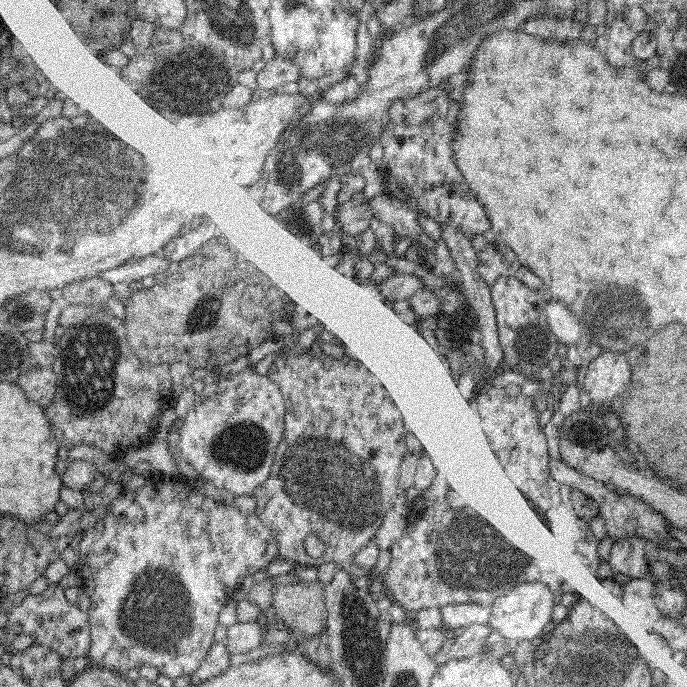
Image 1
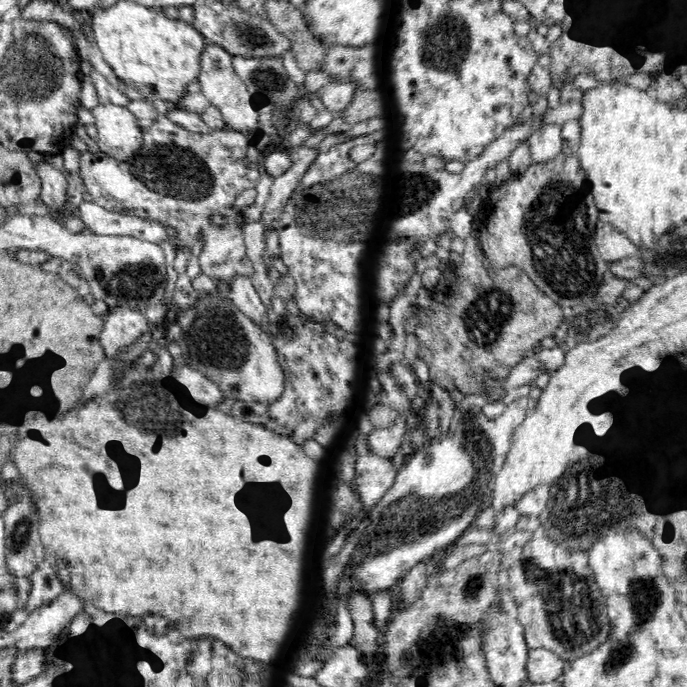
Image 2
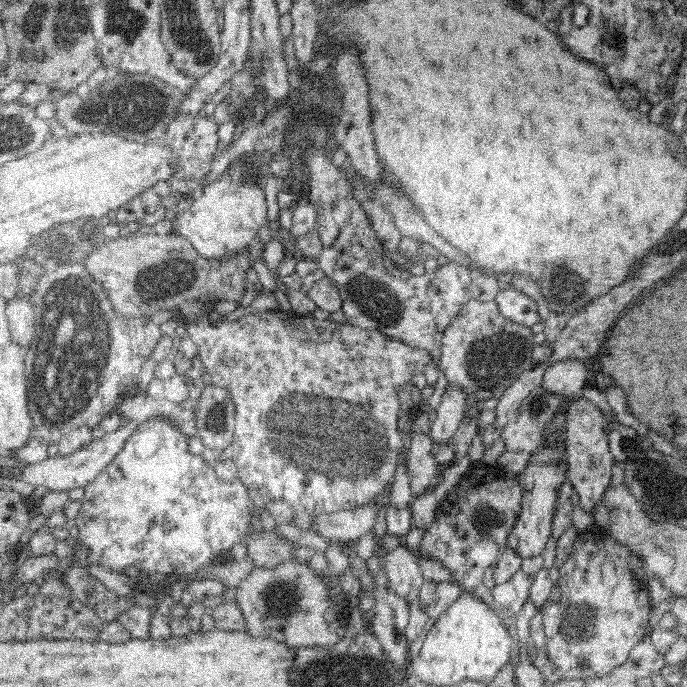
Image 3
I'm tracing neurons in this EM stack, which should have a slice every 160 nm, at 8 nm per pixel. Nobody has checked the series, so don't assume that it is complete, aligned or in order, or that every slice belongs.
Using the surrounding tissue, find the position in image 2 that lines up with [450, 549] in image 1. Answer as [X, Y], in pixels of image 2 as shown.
[207, 182]

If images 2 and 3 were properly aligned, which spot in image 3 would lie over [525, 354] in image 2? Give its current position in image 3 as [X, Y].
[158, 235]

